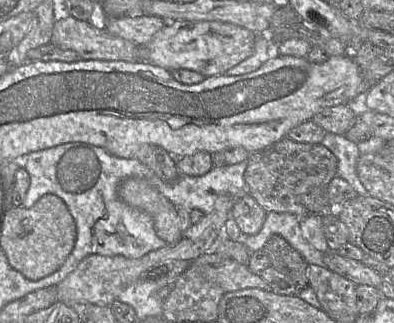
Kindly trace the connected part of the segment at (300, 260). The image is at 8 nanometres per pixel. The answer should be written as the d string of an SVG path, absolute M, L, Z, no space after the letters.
M272 235L265 243L263 251L268 255L271 267L288 276L298 291L309 285L307 262L284 238Z

